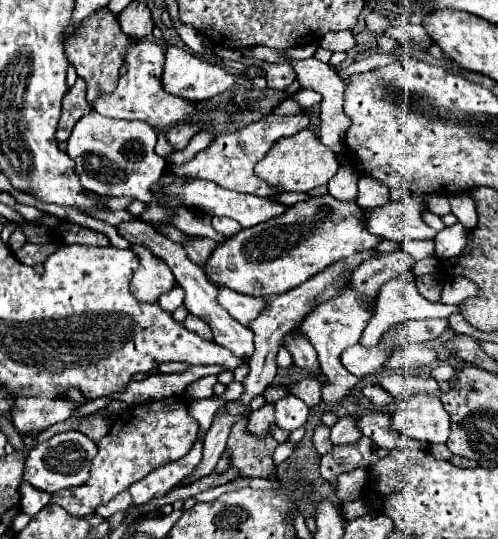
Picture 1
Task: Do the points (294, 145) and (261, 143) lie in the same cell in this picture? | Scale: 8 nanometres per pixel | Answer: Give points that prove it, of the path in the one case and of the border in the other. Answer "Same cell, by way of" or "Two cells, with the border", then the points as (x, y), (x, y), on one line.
Two cells, with the border (269, 184), (255, 174), (254, 167), (267, 155), (267, 152), (271, 150), (275, 142), (289, 136), (294, 136), (301, 132), (301, 130), (310, 127)

